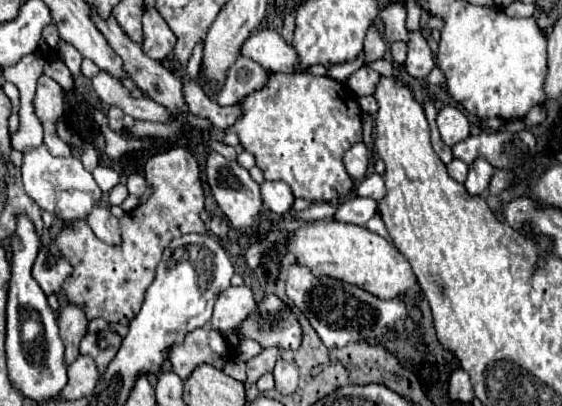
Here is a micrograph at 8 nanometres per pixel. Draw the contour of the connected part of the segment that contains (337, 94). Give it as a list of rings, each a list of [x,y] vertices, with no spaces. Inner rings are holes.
[[[272,73],[264,89],[254,91],[242,101],[242,109],[242,119],[238,119],[230,129],[238,133],[244,149],[256,157],[256,165],[268,181],[284,181],[292,187],[294,197],[308,201],[336,201],[352,195],[354,181],[342,165],[342,153],[362,139],[362,123],[358,99],[348,85],[330,77],[314,77],[308,73]]]

